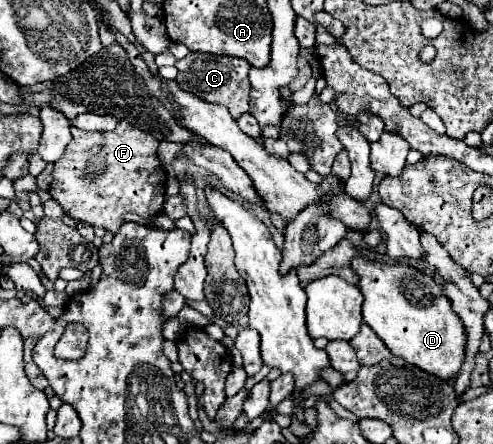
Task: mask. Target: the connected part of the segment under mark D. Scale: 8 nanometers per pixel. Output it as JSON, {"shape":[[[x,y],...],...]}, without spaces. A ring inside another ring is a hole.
{"shape":[[[365,256],[353,258],[353,272],[359,276],[357,286],[365,298],[363,322],[373,328],[391,354],[405,358],[429,374],[451,380],[461,370],[465,358],[465,328],[439,284],[413,266],[399,262],[387,264]]]}

